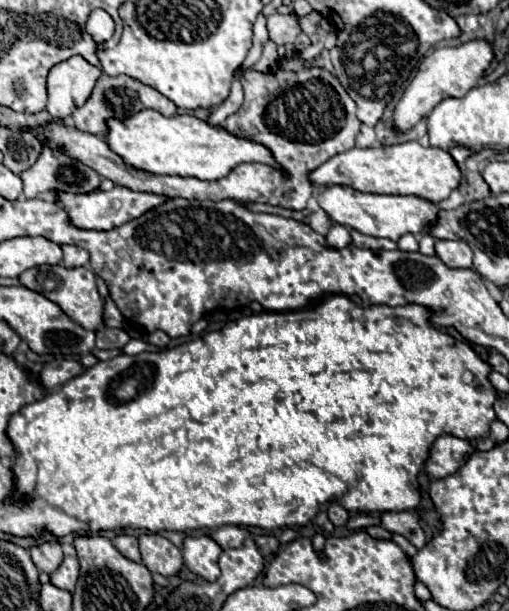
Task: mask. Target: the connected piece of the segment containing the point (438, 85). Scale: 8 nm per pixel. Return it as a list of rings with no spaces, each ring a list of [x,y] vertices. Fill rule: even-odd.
[[[471,40],[457,48],[437,48],[433,50],[419,66],[415,78],[405,88],[401,100],[393,110],[393,128],[397,132],[411,130],[419,120],[423,120],[441,100],[445,98],[461,98],[473,86],[477,86],[479,78],[485,74],[489,62],[493,60],[493,46],[483,40]]]

